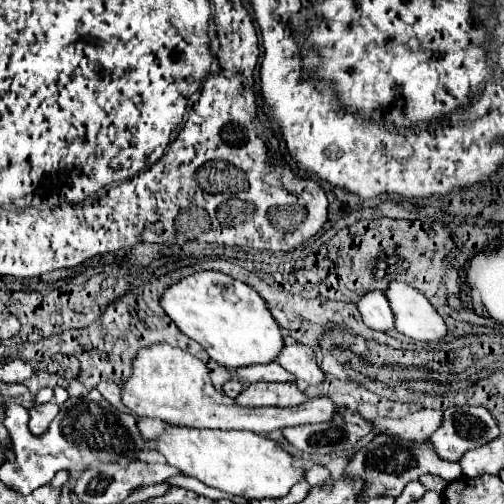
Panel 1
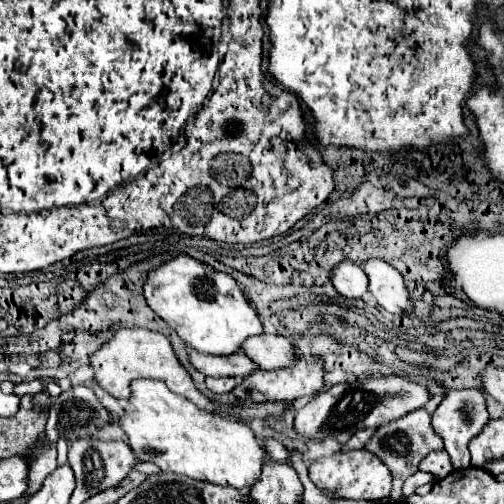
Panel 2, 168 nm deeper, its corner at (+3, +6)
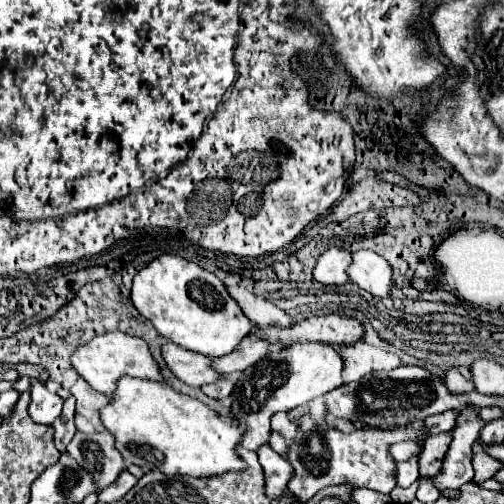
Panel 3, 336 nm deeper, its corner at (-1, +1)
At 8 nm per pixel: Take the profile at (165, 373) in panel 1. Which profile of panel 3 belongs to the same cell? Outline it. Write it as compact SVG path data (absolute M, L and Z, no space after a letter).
M112 331L112 333L104 333L104 335L96 335L94 339L90 339L88 343L80 345L80 349L76 349L70 357L72 367L78 371L78 375L98 393L104 395L112 395L116 389L116 381L122 375L130 375L130 377L140 377L140 379L152 379L152 381L162 381L162 373L156 365L156 361L150 355L150 349L146 345L144 339L134 337L134 335L126 335L120 331Z

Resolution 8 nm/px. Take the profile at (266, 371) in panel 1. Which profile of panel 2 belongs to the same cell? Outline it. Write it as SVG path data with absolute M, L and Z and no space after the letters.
M190 350L190 362L194 368L202 370L206 376L246 378L250 376L250 372L258 370L258 364L254 364L244 352L232 354L232 356L210 356L210 354Z

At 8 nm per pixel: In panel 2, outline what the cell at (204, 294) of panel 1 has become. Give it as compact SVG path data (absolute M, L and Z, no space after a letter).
M178 256L152 270L144 284L144 296L148 306L172 326L188 346L204 354L236 354L242 350L246 338L262 334L258 312L252 308L238 282L230 274L218 272L190 256Z

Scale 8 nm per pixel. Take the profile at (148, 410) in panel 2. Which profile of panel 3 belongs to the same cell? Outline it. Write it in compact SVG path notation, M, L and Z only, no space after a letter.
M136 377L118 379L118 389L112 393L110 403L100 409L100 421L114 435L116 449L122 453L124 461L144 471L158 469L164 475L212 477L246 467L234 451L242 429L220 421L208 405L160 381Z

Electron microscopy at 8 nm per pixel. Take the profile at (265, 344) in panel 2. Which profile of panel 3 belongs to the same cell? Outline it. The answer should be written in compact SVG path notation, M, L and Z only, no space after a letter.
M244 337L238 343L238 349L234 349L234 353L228 353L226 357L212 359L212 369L216 373L222 373L222 375L230 375L234 371L244 371L246 367L260 361L266 355L268 347L270 347L268 341Z

